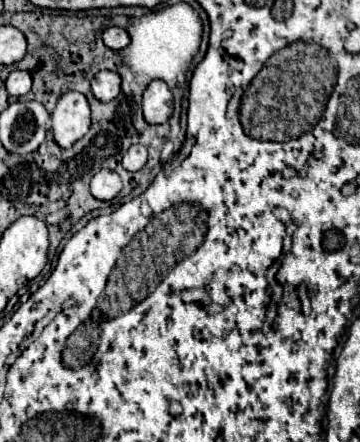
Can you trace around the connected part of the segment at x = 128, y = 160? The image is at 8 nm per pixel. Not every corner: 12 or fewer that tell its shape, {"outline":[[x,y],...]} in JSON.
{"outline":[[133,145],[123,155],[127,171],[139,171],[147,163],[147,147]]}

